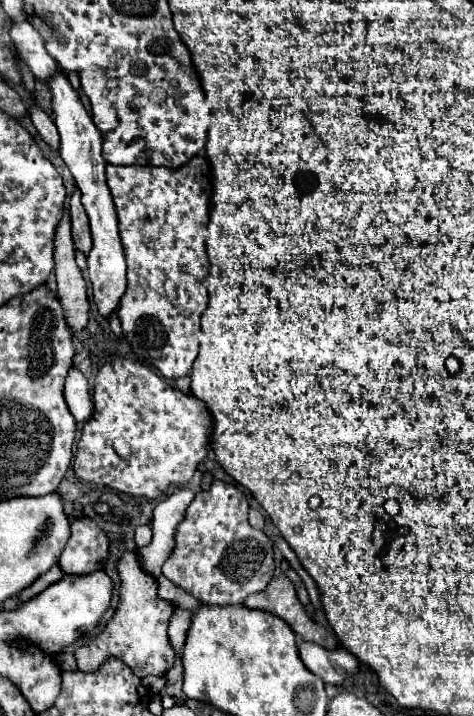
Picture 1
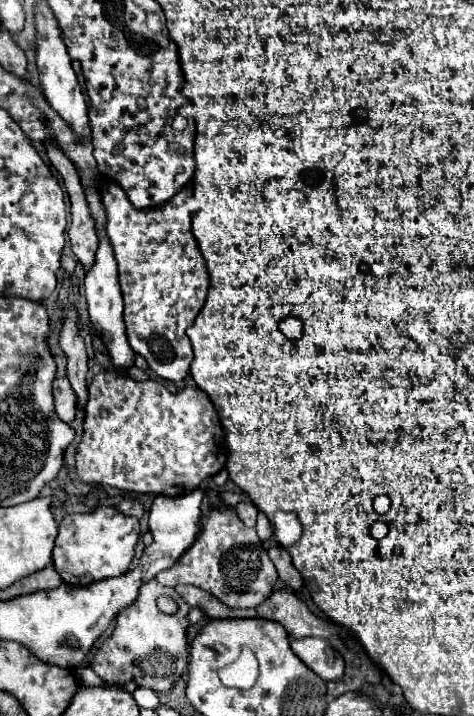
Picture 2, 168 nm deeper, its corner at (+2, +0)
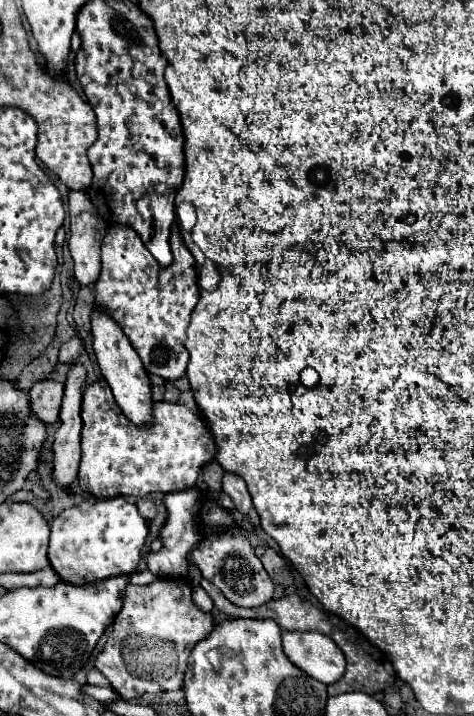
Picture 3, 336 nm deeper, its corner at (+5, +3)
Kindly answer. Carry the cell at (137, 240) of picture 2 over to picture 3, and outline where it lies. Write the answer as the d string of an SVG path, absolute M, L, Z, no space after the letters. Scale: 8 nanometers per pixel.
M111 225L101 245L101 275L95 285L95 303L109 309L111 317L121 325L131 345L139 353L147 373L175 381L185 375L189 353L185 349L187 325L191 311L199 301L197 263L187 249L179 225L171 227L173 263L161 267L157 259L145 249L143 241L129 225Z

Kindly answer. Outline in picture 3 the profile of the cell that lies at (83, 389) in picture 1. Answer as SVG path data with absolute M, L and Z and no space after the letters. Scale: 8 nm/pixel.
M41 379L37 381L31 391L29 391L33 411L41 421L47 425L53 425L59 421L59 409L61 409L61 399L63 399L63 383L55 379Z

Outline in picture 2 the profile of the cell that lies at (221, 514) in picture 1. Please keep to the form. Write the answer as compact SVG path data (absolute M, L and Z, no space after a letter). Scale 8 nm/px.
M226 506L224 510L214 508L206 518L202 518L200 538L178 560L174 568L160 572L156 580L162 586L176 584L198 586L216 596L218 600L222 600L230 608L256 608L272 594L278 574L256 530L246 528L238 520L234 508Z

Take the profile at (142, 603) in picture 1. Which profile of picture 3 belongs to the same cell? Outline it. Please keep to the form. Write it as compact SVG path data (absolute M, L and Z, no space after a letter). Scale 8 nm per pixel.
M157 579L151 585L129 585L125 603L115 617L113 631L95 659L95 667L109 679L121 699L135 699L145 693L175 691L183 685L185 657L213 629L209 613L199 611L191 601L191 585L183 579Z

